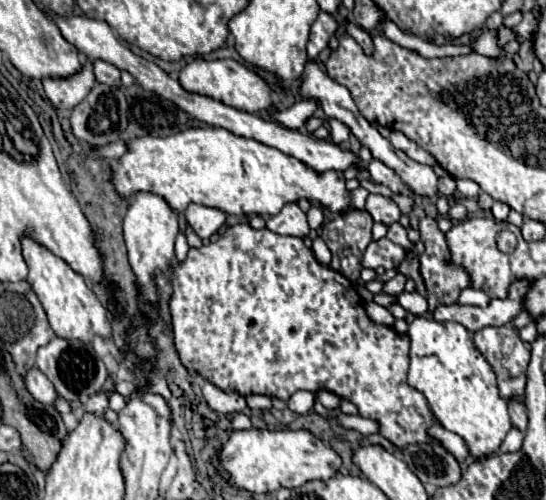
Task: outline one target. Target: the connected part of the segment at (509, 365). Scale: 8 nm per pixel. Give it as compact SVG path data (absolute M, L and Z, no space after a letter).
M504 325L504 327L486 327L472 335L472 341L476 349L486 357L492 371L498 379L498 391L500 397L506 401L526 401L526 369L530 363L530 351L524 345L524 341L518 335L518 327Z

